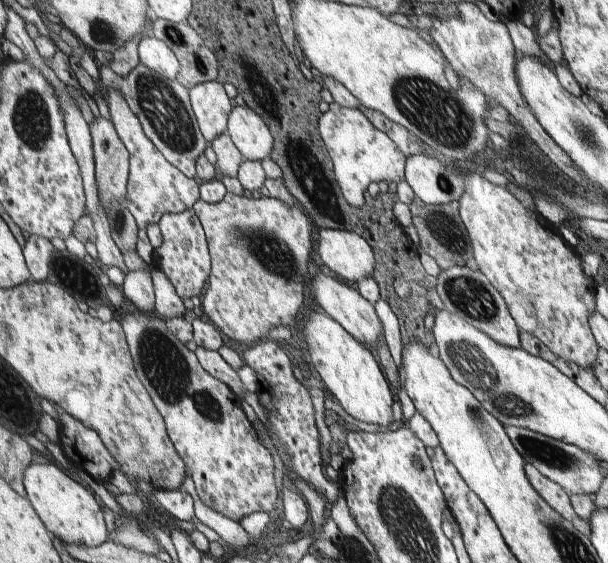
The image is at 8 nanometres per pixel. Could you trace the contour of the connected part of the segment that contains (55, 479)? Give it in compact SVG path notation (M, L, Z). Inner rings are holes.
M30 464L24 470L25 496L34 505L46 527L55 533L58 540L67 545L98 547L107 540L107 528L103 522L103 512L97 506L91 492L81 483L75 482L67 472L53 464Z

